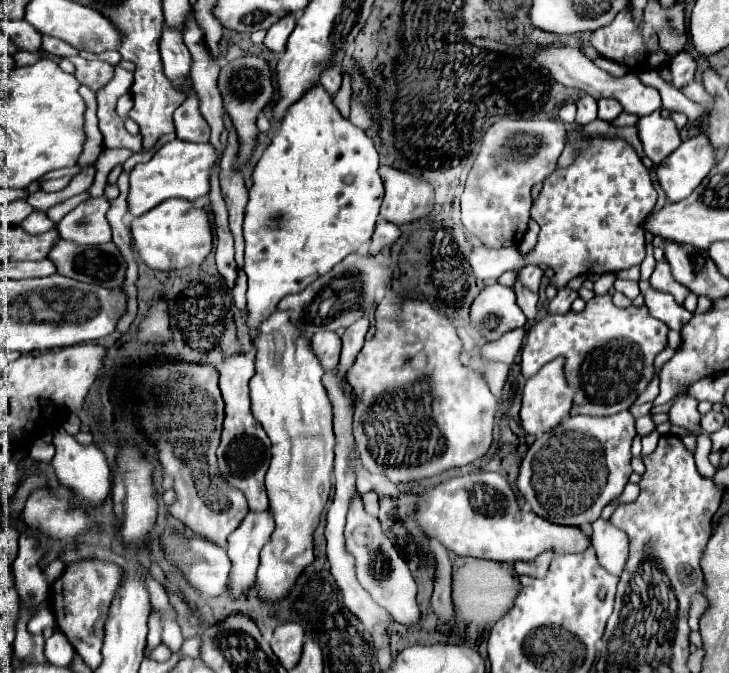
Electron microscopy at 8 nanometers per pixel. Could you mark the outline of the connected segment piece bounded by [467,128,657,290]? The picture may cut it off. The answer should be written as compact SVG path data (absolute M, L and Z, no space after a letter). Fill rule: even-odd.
M577 128L567 134L567 144L575 148L573 164L567 168L557 168L547 180L543 180L541 194L537 202L533 202L533 208L531 208L531 218L541 226L537 246L525 258L519 254L517 248L499 248L499 250L489 250L483 246L473 248L467 260L477 280L499 278L503 272L519 270L521 266L527 266L527 264L543 264L555 272L549 284L559 290L567 286L567 282L575 276L625 270L643 262L645 232L639 228L639 222L643 222L643 218L649 216L657 204L657 190L653 188L649 168L643 166L633 146L627 144L619 136L609 138L609 136L599 136L599 134L583 134Z

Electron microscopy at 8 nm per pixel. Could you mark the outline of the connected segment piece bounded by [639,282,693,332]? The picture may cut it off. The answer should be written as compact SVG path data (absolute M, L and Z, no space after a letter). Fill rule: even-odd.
M639 282L639 286L641 286L641 292L645 296L645 306L649 308L651 316L665 322L671 330L679 332L683 328L683 324L687 324L693 318L691 312L687 312L683 306L675 304L673 296L667 296L663 292L655 292L649 286L649 282Z

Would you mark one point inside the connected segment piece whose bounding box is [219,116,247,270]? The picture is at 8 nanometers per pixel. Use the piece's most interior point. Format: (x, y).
(232, 187)

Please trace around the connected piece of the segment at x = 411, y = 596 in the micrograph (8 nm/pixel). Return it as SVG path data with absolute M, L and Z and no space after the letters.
M355 494L347 512L345 524L345 548L355 558L355 574L359 584L371 594L371 598L389 610L389 614L399 624L417 624L421 620L421 610L417 606L417 584L405 564L405 560L397 554L393 542L383 536L381 524L377 518L369 516L363 510L361 494Z

